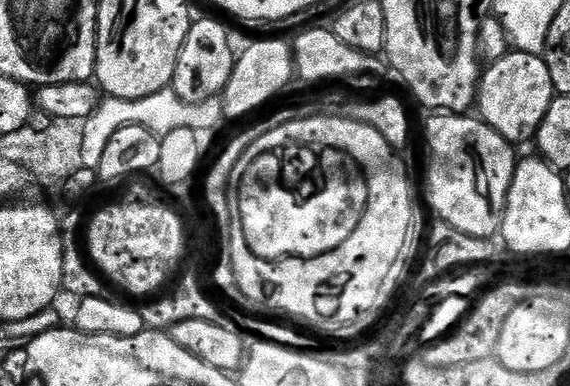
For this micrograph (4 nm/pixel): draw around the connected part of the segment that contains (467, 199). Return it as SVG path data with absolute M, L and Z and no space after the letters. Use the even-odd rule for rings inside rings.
M434 114L426 124L430 169L426 192L437 219L464 234L489 240L499 235L516 163L515 145L470 114Z

